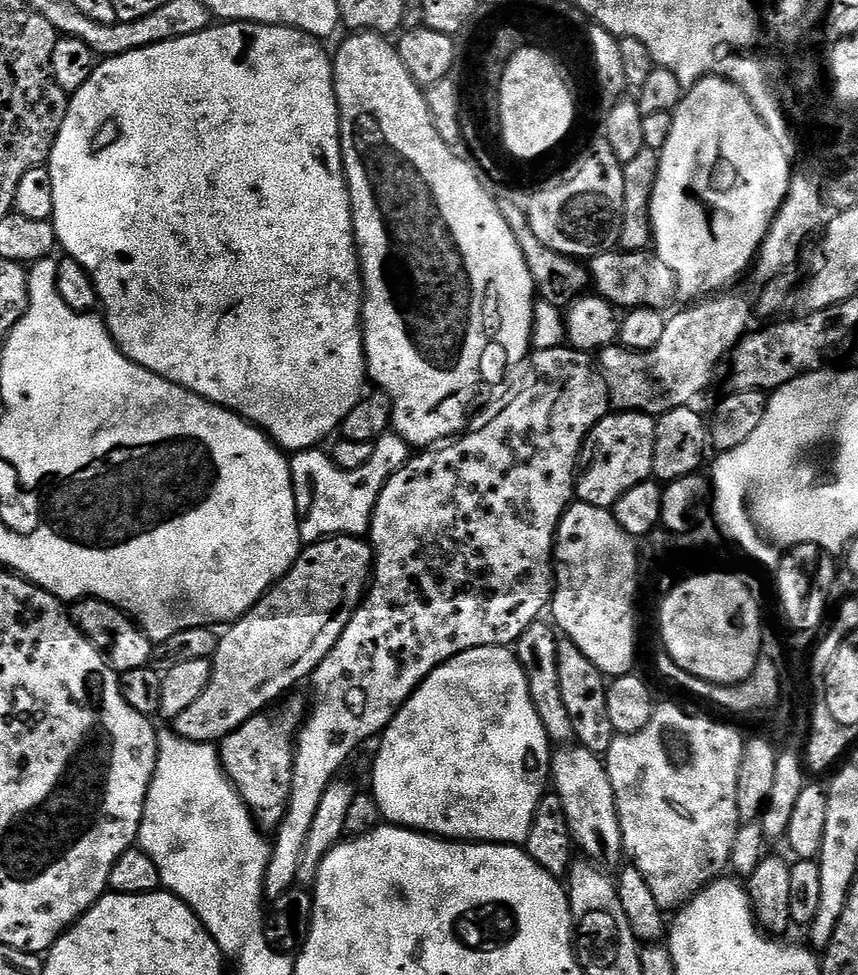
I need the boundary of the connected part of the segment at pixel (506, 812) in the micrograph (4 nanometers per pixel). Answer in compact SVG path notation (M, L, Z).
M471 648L437 666L384 729L372 764L370 795L389 825L453 842L481 844L515 845L527 833L532 815L542 804L540 784L532 773L529 725L512 705L512 680L496 654L496 648Z

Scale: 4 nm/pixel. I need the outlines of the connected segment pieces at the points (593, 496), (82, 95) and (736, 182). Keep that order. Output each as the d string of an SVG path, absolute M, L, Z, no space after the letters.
M643 412L609 414L588 431L580 447L580 459L574 481L574 496L581 504L611 509L634 486L652 476L656 420Z
M220 22L220 23L217 23L217 25L218 25L218 26L217 26L217 28L216 28L216 25L215 25L215 26L209 26L209 28L207 28L207 29L206 29L206 30L202 30L202 31L201 31L201 32L199 32L199 33L198 33L198 34L190 34L190 35L189 35L189 36L183 36L183 37L182 37L182 38L178 38L178 39L177 39L177 40L167 40L167 41L166 41L166 42L162 42L162 43L161 43L161 44L155 44L155 45L154 45L154 46L146 46L146 47L145 47L145 48L139 48L139 49L138 49L138 50L130 50L130 51L129 51L129 52L127 52L127 53L126 53L126 54L122 54L122 55L121 55L121 56L109 56L109 57L107 57L107 58L104 58L104 59L101 59L101 60L100 60L100 61L99 61L99 63L97 63L97 64L96 64L96 65L95 65L95 67L93 67L93 69L92 69L92 73L91 73L91 74L90 74L90 78L86 78L86 82L82 82L82 86L81 86L81 87L80 87L80 89L78 89L78 91L77 91L77 92L74 92L74 93L71 93L71 96L70 96L70 99L69 99L69 102L68 102L68 110L67 110L67 112L65 112L65 114L64 114L64 121L63 121L63 122L62 122L62 126L61 126L61 127L60 127L60 129L59 129L59 130L58 130L58 134L57 134L57 135L56 135L56 141L55 141L55 142L54 142L54 146L53 146L53 147L52 147L52 154L51 154L51 156L49 156L49 157L48 157L48 159L47 159L47 161L46 161L46 167L47 167L47 169L48 169L48 173L49 173L49 174L50 174L50 182L51 182L51 183L52 183L52 185L53 185L53 186L54 186L54 210L53 210L53 211L52 211L52 218L51 218L51 221L52 221L52 229L53 229L53 230L55 230L55 232L56 232L56 238L57 238L57 241L58 241L58 244L59 244L59 247L60 247L60 248L61 248L61 249L63 249L63 248L65 248L65 249L64 249L64 250L63 250L63 251L64 251L64 252L65 252L65 253L67 253L67 255L69 255L69 256L72 256L72 257L73 257L73 258L74 258L74 259L76 259L76 261L78 261L78 263L79 263L79 264L80 264L80 265L81 265L81 266L83 266L83 268L85 268L85 269L86 269L86 270L87 270L87 272L88 272L88 276L89 276L89 278L90 278L90 279L92 279L92 281L93 281L93 282L94 282L94 286L95 286L95 287L96 287L96 299L97 299L97 301L98 301L98 304L99 304L99 307L100 307L100 308L101 308L101 309L102 309L102 308L103 308L103 307L104 307L104 312L103 312L103 311L102 311L102 319L103 319L103 322L104 322L104 326L105 326L105 328L107 328L107 330L108 330L108 333L109 333L109 334L110 334L110 335L112 335L112 341L114 341L114 343L116 343L116 345L117 345L117 346L119 346L119 348L120 348L120 350L121 350L121 352L123 352L123 353L124 353L124 355L125 355L125 356L128 356L128 357L129 357L129 358L130 358L130 359L131 359L131 360L133 360L133 361L134 361L134 363L135 363L135 364L137 364L137 365L138 365L138 366L142 366L142 367L143 367L143 368L145 368L145 369L146 369L146 370L150 370L150 371L151 371L151 372L153 372L153 373L154 373L154 374L158 374L158 375L159 375L159 376L161 376L161 377L162 377L162 378L166 378L166 379L167 379L167 380L169 380L169 381L170 381L170 382L174 382L174 383L175 383L175 384L177 384L177 385L178 385L178 386L182 386L182 387L183 387L183 388L185 388L185 390L186 390L186 391L187 391L187 392L192 392L192 393L193 393L193 394L195 394L195 396L201 396L201 397L202 397L202 398L203 398L203 399L204 399L204 400L208 400L208 401L210 401L210 402L211 402L211 403L212 403L212 404L218 404L218 405L220 405L220 406L221 406L221 407L223 407L223 408L227 408L227 409L228 409L228 410L229 410L229 411L231 411L231 412L235 412L235 413L236 413L236 414L237 414L237 415L239 415L239 416L241 416L241 417L244 417L244 419L246 419L246 420L247 420L247 421L248 421L248 423L249 423L249 424L253 424L253 425L255 425L255 426L256 426L256 427L257 427L257 428L259 428L259 429L260 429L260 430L261 430L261 432L263 432L263 433L264 433L264 434L265 434L265 435L266 435L266 436L267 436L267 437L268 437L268 439L270 439L270 441L271 441L271 442L272 442L272 444L274 444L274 445L277 445L277 446L279 446L279 447L280 447L280 448L281 448L281 449L284 449L284 450L287 450L287 448L289 448L289 450L290 450L290 451L288 451L288 452L289 452L289 453L292 453L292 454L295 454L295 453L298 453L298 452L302 452L302 451L305 451L305 450L312 450L312 449L315 449L315 448L316 448L316 447L317 447L317 445L319 445L319 444L316 444L316 443L318 443L318 442L319 442L319 440L324 440L324 439L326 439L326 438L327 438L327 436L328 436L328 435L330 435L330 434L331 434L331 432L333 432L333 433L335 433L335 432L336 432L336 431L337 431L337 429L339 429L339 427L340 427L340 423L341 423L341 422L343 422L343 421L344 421L344 418L345 418L345 416L346 416L346 414L347 414L347 413L348 413L348 411L350 411L350 410L351 410L351 408L353 408L353 406L355 406L355 405L356 405L356 403L357 403L357 401L359 401L359 400L360 400L360 399L361 399L361 398L362 398L362 393L363 393L363 392L360 392L360 391L362 391L362 390L363 390L363 388L364 388L364 380L365 380L365 384L366 384L366 365L365 365L365 362L364 362L364 346L363 346L363 341L362 341L362 321L361 321L361 319L360 319L360 310L361 310L361 307L362 307L362 281L361 281L361 279L360 279L360 261L359 261L359 259L358 259L358 257L357 257L357 254L356 254L356 235L355 235L355 234L353 234L353 232L352 232L352 203L351 203L351 202L350 202L350 194L349 194L349 193L348 193L348 182L347 182L347 180L345 180L345 179L344 179L344 159L343 159L343 158L342 158L342 154L341 154L341 153L340 153L340 115L339 115L339 114L338 114L338 106L337 106L337 105L336 105L336 91L335 91L335 90L334 90L334 82L333 82L333 81L332 81L332 60L331 60L331 59L330 59L330 56L329 56L329 53L328 53L328 56L327 56L327 54L326 54L326 53L324 53L324 52L323 52L323 50L322 50L322 49L320 49L320 48L319 48L319 46L318 46L318 45L316 45L316 44L319 44L319 43L317 43L317 41L316 41L316 40L315 40L315 39L313 39L313 37L310 37L310 36L307 36L307 34L306 34L306 33L305 33L305 32L299 32L299 31L298 31L298 30L297 30L297 28L289 28L289 27L287 27L287 26L285 26L285 25L283 25L283 24L254 24L254 23L251 23L251 22Z
M707 75L702 80L696 81L684 93L684 99L672 113L672 125L670 126L670 138L666 138L666 146L659 149L660 169L658 178L654 186L652 195L652 205L650 214L652 215L652 238L654 241L654 251L658 258L666 264L672 271L675 291L684 302L696 302L701 298L711 297L713 294L720 294L725 291L744 271L753 267L757 259L762 242L766 234L772 229L772 223L775 222L776 216L780 213L780 208L784 205L784 200L788 197L788 188L792 185L794 169L790 161L790 154L778 146L774 134L766 130L766 122L754 110L754 106L748 100L747 94L732 83L731 80L724 79L723 76Z

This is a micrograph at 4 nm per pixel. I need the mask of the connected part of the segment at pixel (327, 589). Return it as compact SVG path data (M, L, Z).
M330 536L317 544L307 545L289 572L277 580L245 616L235 621L225 636L219 637L216 653L210 660L208 684L202 694L178 714L174 721L175 735L199 744L215 745L236 728L241 728L251 716L263 713L267 704L274 703L299 680L307 681L340 637L342 617L360 603L370 583L371 566L371 547L359 536Z

